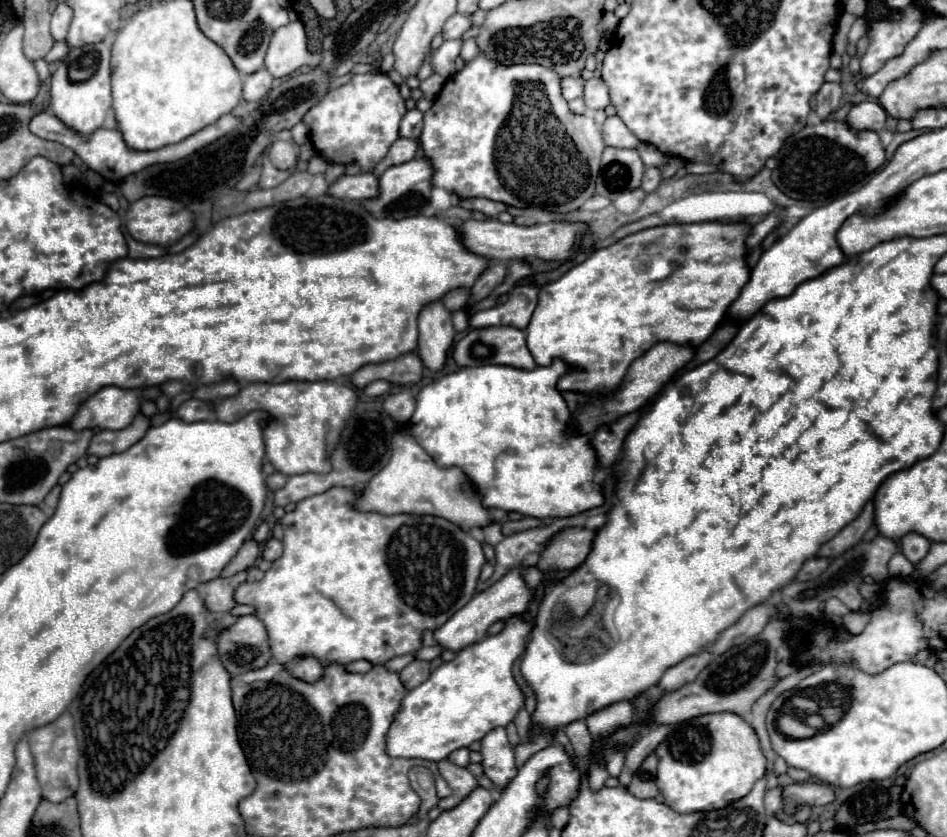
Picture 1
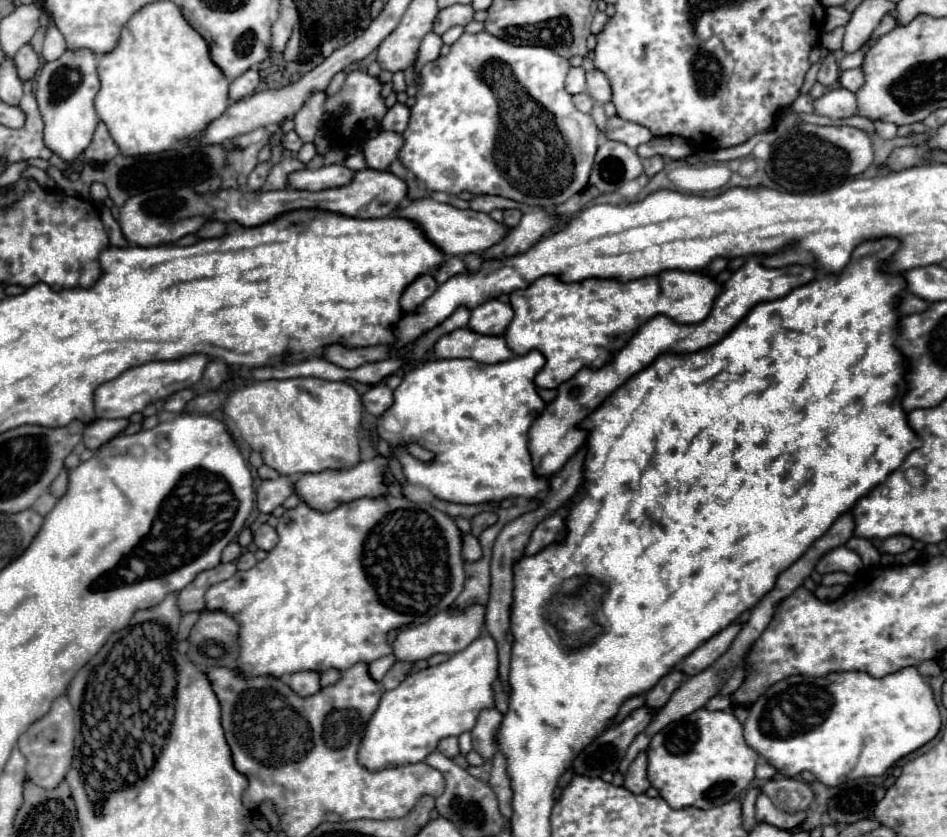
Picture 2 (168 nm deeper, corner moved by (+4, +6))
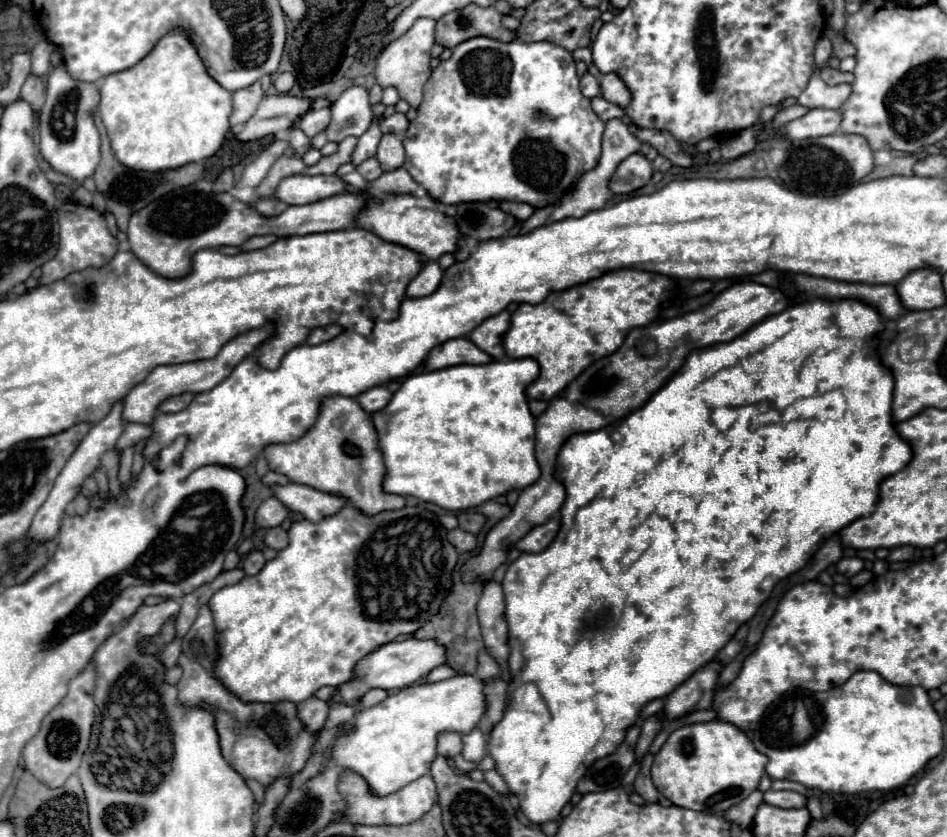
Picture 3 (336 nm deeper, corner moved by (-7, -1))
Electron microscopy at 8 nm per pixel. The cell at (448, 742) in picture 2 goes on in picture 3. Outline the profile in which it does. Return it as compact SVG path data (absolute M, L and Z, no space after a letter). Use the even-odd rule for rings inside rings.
M440 733L438 753L444 757L456 757L462 753L462 737L458 733Z

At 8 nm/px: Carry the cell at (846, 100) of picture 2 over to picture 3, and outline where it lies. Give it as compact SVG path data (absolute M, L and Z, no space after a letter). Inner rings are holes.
M812 109L808 115L786 123L784 133L792 139L806 139L806 137L822 137L838 133L842 123L842 113L838 109Z

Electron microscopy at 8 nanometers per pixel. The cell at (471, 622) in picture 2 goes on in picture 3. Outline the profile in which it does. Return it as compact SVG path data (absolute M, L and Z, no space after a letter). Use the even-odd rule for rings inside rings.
M408 637L404 641L392 641L388 645L382 645L380 649L376 649L368 657L364 657L364 661L360 661L358 667L356 667L358 679L350 681L348 685L340 685L332 701L354 703L356 699L360 699L372 687L382 687L382 689L404 689L404 687L410 687L416 681L424 679L434 667L438 667L442 663L446 663L446 645L438 643L436 639Z

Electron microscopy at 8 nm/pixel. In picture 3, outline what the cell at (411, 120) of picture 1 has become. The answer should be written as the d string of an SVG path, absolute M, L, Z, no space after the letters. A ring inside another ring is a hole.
M394 113L390 117L386 117L382 123L380 123L380 129L382 133L396 133L396 135L402 135L406 129L408 129L410 121L406 119L406 115L402 113Z

